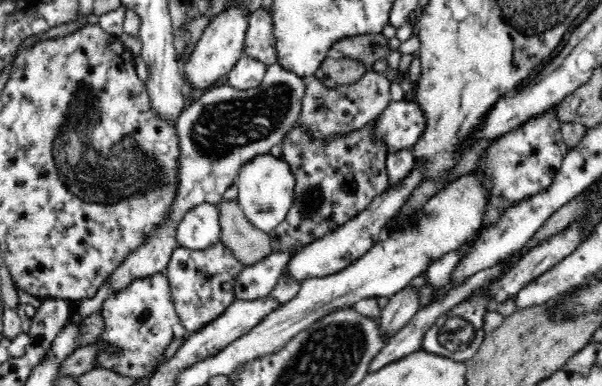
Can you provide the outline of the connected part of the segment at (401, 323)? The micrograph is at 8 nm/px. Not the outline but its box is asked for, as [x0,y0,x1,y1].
[380,285,421,337]

